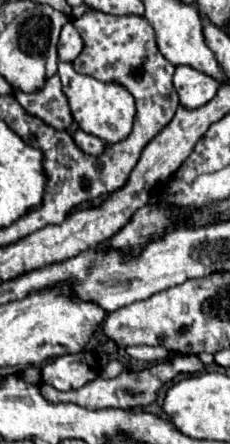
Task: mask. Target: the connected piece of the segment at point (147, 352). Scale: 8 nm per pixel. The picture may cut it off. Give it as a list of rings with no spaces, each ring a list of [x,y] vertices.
[[[128,346],[126,352],[136,358],[136,360],[146,360],[146,362],[158,362],[168,358],[168,350],[162,346]]]

